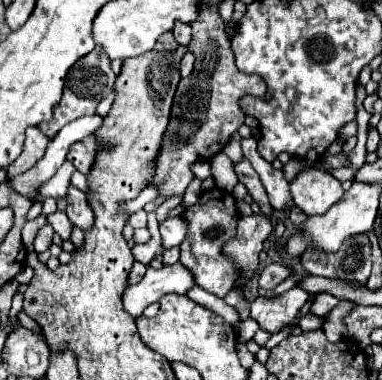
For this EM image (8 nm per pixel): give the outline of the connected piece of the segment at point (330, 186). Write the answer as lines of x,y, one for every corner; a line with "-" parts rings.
309,168
291,182
291,194
307,216
315,216
325,214
343,196
343,188
331,174

